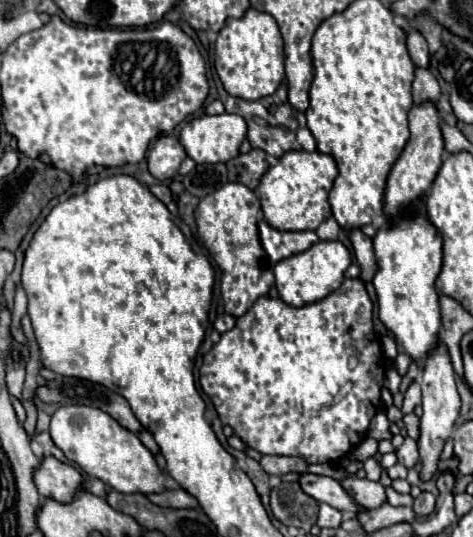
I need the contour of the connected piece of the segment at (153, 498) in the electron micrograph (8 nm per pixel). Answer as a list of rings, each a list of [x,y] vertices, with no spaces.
[[[182,488],[148,494],[148,500],[162,508],[198,508],[198,500]]]

